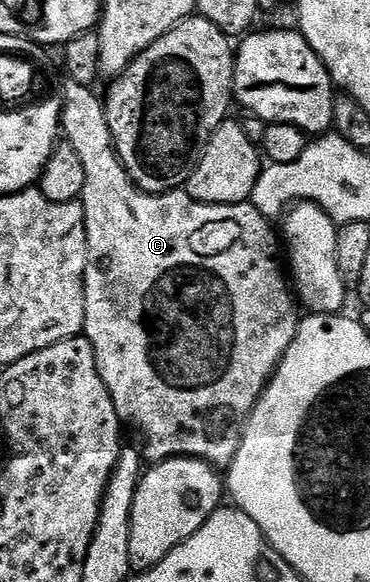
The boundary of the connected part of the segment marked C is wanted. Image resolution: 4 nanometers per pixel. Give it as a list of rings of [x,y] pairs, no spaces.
[[[69,82],[63,83],[60,88],[62,94],[62,115],[60,117],[60,132],[63,137],[76,150],[76,154],[80,154],[80,162],[84,162],[84,190],[80,197],[80,203],[86,211],[86,241],[88,242],[88,262],[86,263],[86,326],[84,335],[89,340],[94,357],[96,358],[96,366],[100,370],[100,378],[104,378],[104,386],[108,386],[108,394],[112,398],[112,402],[116,406],[116,414],[123,425],[130,426],[135,424],[136,427],[142,428],[142,432],[146,435],[146,448],[144,447],[144,456],[147,461],[157,462],[159,460],[170,460],[174,456],[194,456],[198,460],[206,460],[209,464],[215,466],[229,466],[234,461],[236,450],[242,441],[242,430],[247,420],[250,419],[252,410],[258,405],[258,400],[262,396],[267,384],[274,377],[274,371],[278,369],[278,363],[284,358],[284,354],[288,350],[288,346],[292,346],[292,342],[298,333],[300,323],[299,305],[296,303],[295,293],[292,291],[291,285],[288,283],[287,273],[284,271],[284,264],[278,261],[278,252],[280,256],[280,236],[274,233],[275,225],[267,220],[265,216],[260,214],[260,210],[256,210],[254,205],[247,202],[244,204],[198,204],[184,190],[175,190],[173,192],[144,192],[134,187],[132,178],[126,173],[126,167],[120,162],[118,152],[114,149],[114,139],[108,130],[108,122],[106,121],[106,105],[101,95],[97,96],[94,88],[85,88],[79,84]]]

